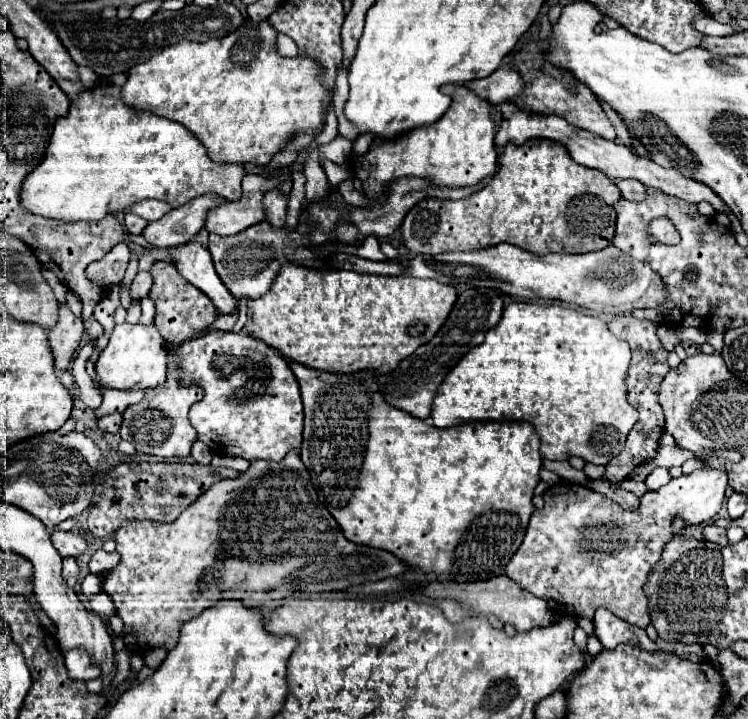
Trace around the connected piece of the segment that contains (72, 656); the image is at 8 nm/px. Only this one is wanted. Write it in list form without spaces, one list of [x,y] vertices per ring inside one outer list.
[[[73,648],[65,652],[65,666],[71,680],[89,682],[97,678],[97,666],[93,664],[93,660],[89,660],[87,652],[81,652],[81,648]]]

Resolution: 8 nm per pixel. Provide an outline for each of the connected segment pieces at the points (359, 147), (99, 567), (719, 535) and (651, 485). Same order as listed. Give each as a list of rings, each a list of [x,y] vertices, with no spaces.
[[[364,134],[363,136],[359,136],[353,144],[353,153],[357,156],[361,156],[365,154],[370,145],[373,143],[374,137],[371,134]]]
[[[97,550],[91,560],[89,560],[89,572],[91,574],[101,574],[105,570],[109,570],[113,564],[117,564],[117,552],[105,552],[105,550]]]
[[[707,524],[705,526],[705,540],[725,546],[727,544],[727,530],[721,526],[715,526],[715,524]]]
[[[655,468],[647,478],[645,478],[645,484],[647,484],[647,490],[653,492],[657,488],[661,488],[663,484],[667,484],[671,480],[671,474],[667,468]]]

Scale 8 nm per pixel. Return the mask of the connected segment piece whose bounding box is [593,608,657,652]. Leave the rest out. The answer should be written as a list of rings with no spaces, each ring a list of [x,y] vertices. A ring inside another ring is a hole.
[[[599,608],[595,612],[595,618],[593,618],[593,624],[595,624],[595,636],[599,638],[599,642],[603,644],[603,648],[607,650],[613,650],[617,644],[633,644],[637,648],[643,648],[647,652],[655,652],[657,646],[653,640],[647,638],[645,630],[613,616],[613,612],[605,610],[605,608]]]

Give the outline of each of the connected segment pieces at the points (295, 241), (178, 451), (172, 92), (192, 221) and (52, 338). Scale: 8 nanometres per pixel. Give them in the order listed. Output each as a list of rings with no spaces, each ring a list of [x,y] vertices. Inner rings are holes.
[[[313,204],[309,218],[313,224],[317,224],[313,232],[307,232],[307,220],[305,220],[305,212],[303,212],[299,216],[297,228],[291,232],[287,232],[285,228],[273,228],[271,224],[261,222],[261,224],[253,224],[253,226],[241,230],[235,236],[229,236],[229,238],[209,234],[209,252],[213,256],[215,270],[217,270],[219,278],[223,280],[223,284],[229,288],[229,292],[235,298],[263,296],[269,290],[281,264],[285,264],[285,262],[299,262],[299,264],[305,264],[311,268],[321,268],[321,264],[317,264],[317,260],[313,260],[313,256],[319,256],[319,254],[313,252],[311,246],[321,246],[325,242],[331,242],[329,232],[333,230],[333,224],[337,222],[337,212],[333,212],[331,208],[325,208],[325,206],[321,208],[319,204]]]
[[[167,356],[167,358],[169,358],[167,382],[163,386],[157,386],[155,390],[147,390],[139,404],[127,406],[127,410],[123,412],[123,424],[119,434],[123,440],[131,442],[141,454],[153,454],[161,458],[179,458],[179,456],[189,456],[191,444],[197,440],[197,432],[191,426],[187,414],[189,414],[189,408],[201,398],[201,388],[181,386],[179,374],[177,374],[177,362],[173,360],[173,356]]]
[[[245,18],[237,30],[219,40],[181,40],[129,70],[127,82],[121,88],[123,100],[133,108],[145,108],[185,124],[203,142],[211,160],[231,164],[269,164],[271,158],[287,146],[293,134],[321,130],[329,110],[329,90],[323,84],[325,68],[305,54],[293,58],[281,56],[277,50],[277,36],[279,32],[269,20],[253,22],[251,18]]]
[[[209,194],[209,196],[203,196],[203,198],[191,200],[189,204],[183,204],[179,208],[173,208],[161,220],[149,222],[143,236],[155,246],[187,244],[203,228],[205,212],[221,200],[223,198]]]
[[[59,304],[59,318],[49,332],[49,346],[55,356],[55,370],[57,374],[65,368],[69,368],[69,362],[73,360],[73,354],[83,338],[83,322],[77,318],[69,306]]]

